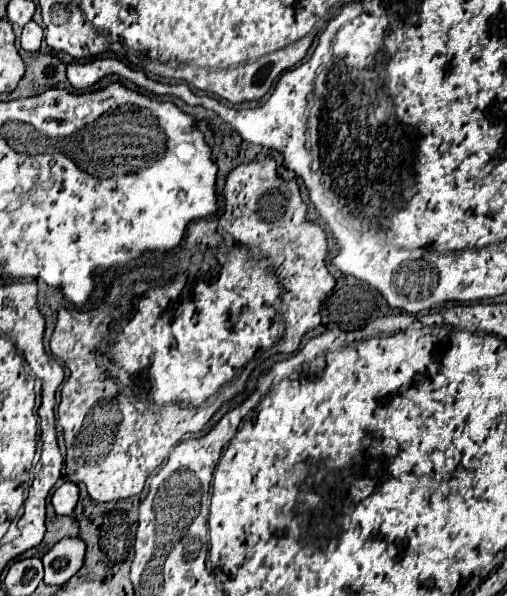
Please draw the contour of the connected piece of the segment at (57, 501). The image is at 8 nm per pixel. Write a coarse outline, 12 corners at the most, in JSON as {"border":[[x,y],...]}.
{"border":[[64,482],[52,494],[56,514],[72,514],[78,486]]}

